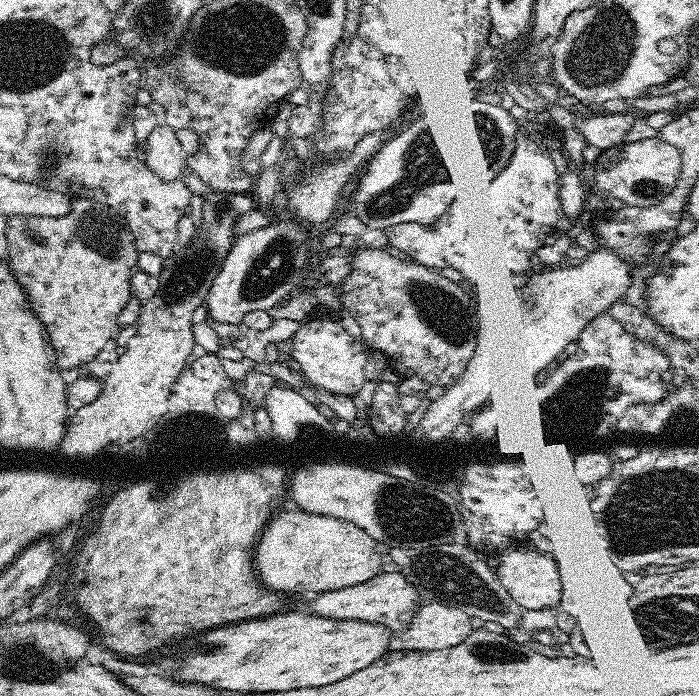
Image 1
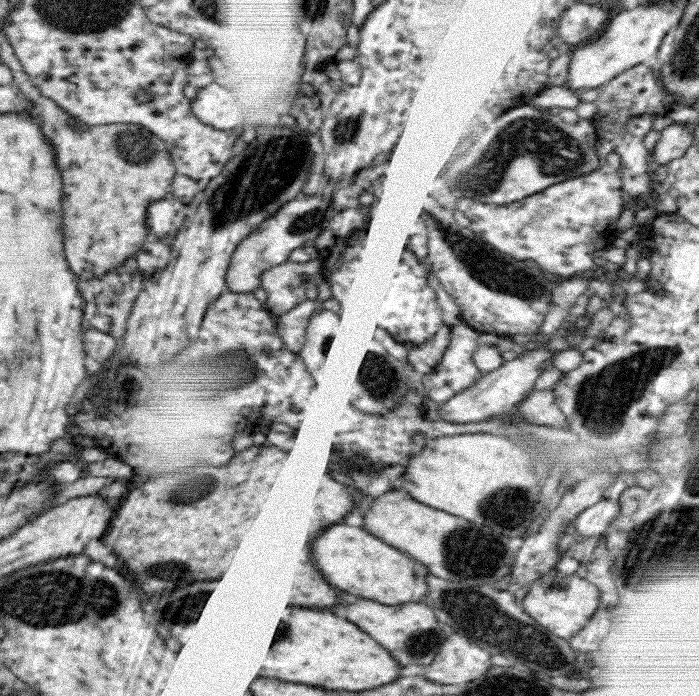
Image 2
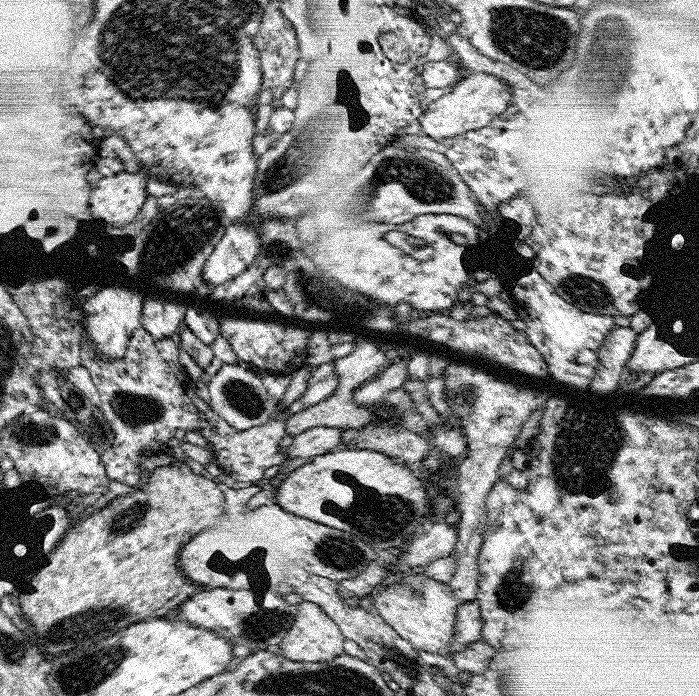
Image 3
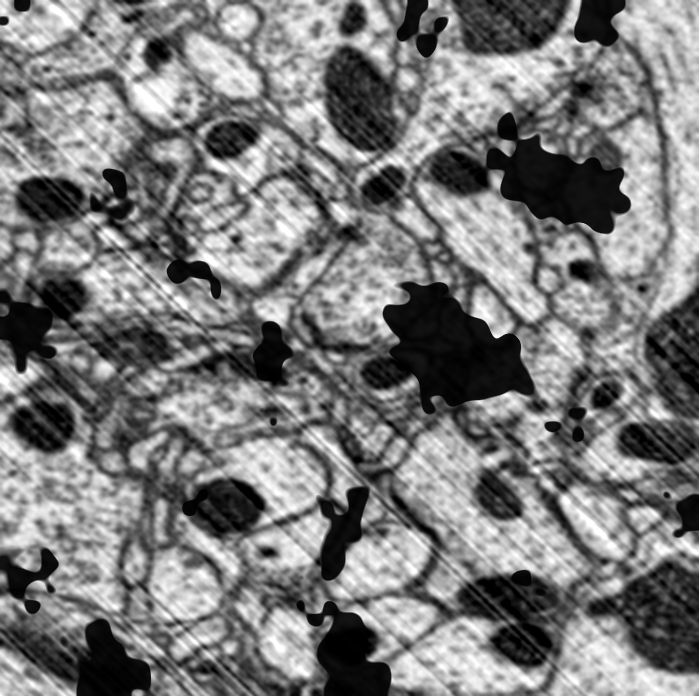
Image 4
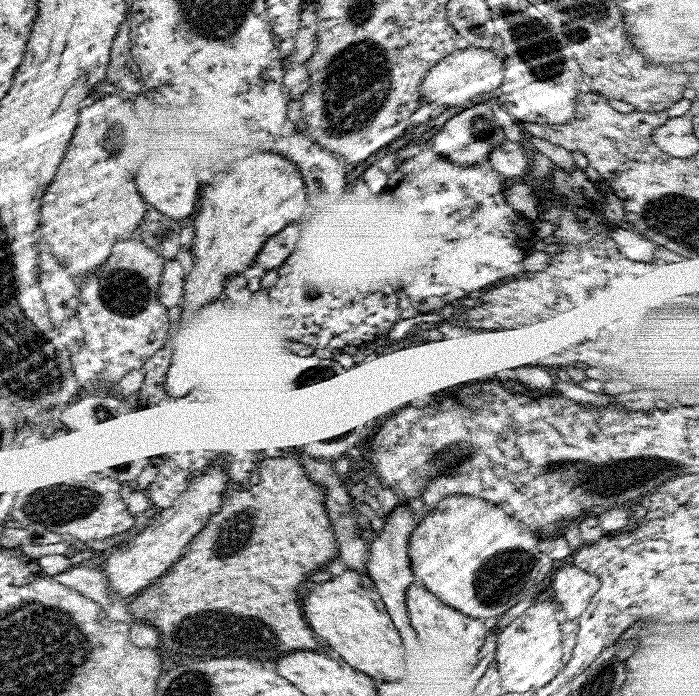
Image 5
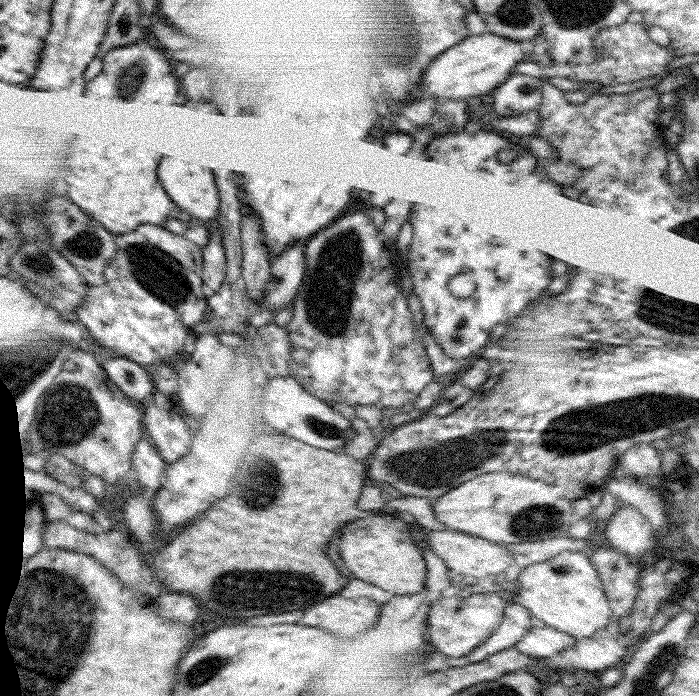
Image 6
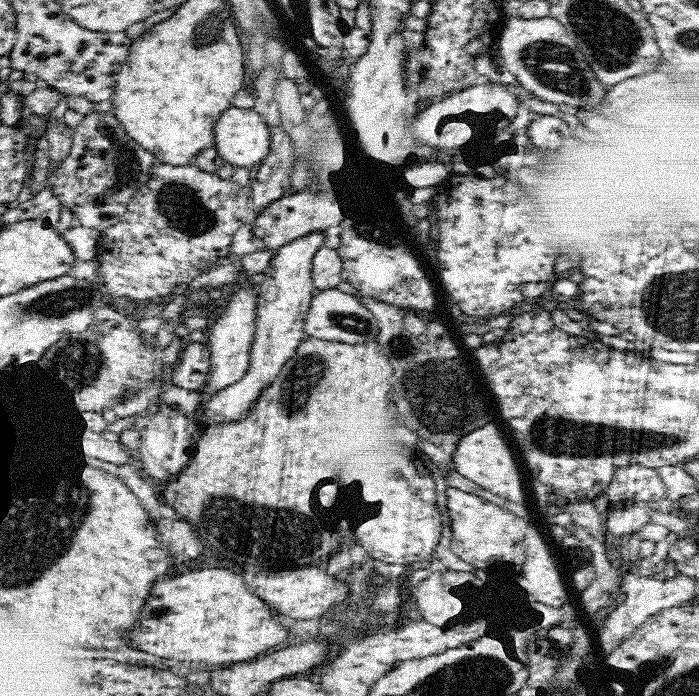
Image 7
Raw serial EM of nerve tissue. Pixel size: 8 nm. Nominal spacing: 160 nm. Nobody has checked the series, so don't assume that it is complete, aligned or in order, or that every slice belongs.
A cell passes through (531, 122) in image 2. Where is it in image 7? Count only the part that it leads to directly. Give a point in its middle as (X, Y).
(549, 133)

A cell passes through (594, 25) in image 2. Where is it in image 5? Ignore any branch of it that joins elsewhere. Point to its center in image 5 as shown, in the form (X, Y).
(471, 16)

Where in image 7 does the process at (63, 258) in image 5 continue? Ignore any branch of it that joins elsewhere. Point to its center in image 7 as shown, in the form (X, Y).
(182, 75)

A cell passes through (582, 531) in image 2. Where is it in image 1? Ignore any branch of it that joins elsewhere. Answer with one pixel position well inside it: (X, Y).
(588, 469)

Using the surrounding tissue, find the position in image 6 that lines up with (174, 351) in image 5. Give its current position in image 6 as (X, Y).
(203, 351)

